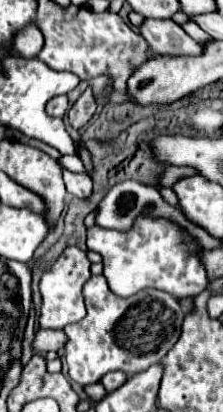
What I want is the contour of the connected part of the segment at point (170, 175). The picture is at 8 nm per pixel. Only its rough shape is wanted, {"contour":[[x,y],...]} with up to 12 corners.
{"contour":[[165,168],[159,186],[193,176],[193,168]]}

